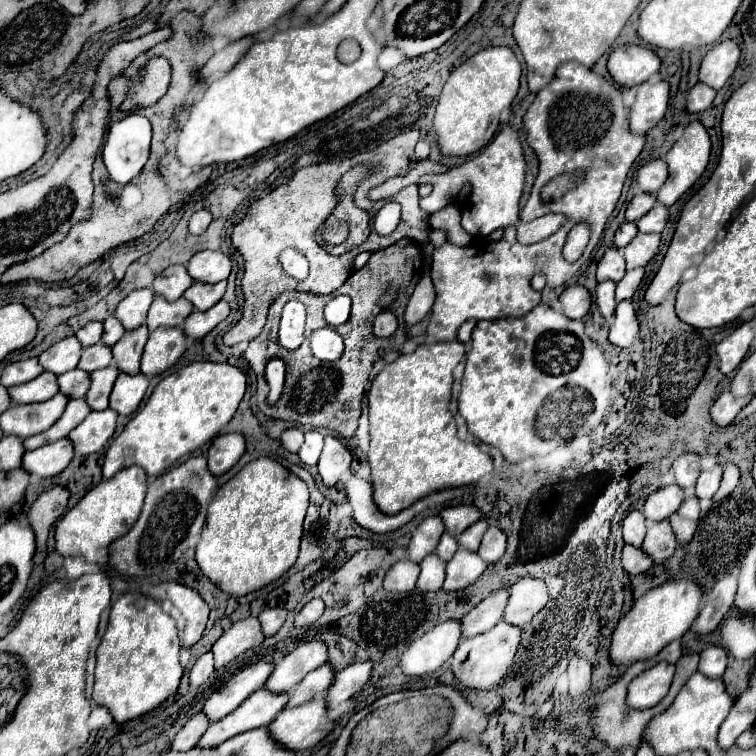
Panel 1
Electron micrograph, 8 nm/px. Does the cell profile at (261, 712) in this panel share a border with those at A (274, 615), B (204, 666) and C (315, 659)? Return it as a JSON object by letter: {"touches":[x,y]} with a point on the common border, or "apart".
{"A":"apart","B":"apart","C":{"touches":[273,692]}}

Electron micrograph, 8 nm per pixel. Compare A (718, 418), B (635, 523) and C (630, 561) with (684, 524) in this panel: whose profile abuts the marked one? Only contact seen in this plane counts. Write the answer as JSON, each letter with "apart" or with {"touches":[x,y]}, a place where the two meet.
{"A":"apart","B":"apart","C":"apart"}

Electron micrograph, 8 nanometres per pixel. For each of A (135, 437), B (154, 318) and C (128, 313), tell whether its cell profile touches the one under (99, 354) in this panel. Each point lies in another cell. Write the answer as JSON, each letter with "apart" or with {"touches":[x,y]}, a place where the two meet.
{"A":"apart","B":"apart","C":"apart"}

